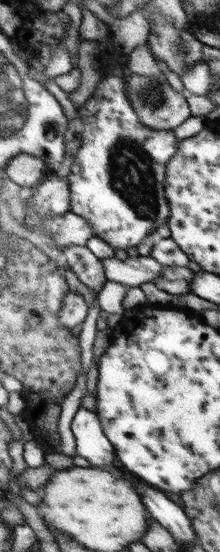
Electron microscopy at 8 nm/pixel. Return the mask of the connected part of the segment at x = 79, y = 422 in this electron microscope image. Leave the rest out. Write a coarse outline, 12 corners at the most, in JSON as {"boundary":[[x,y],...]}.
{"boundary":[[80,407],[71,422],[78,456],[113,464],[114,444],[96,412]]}

